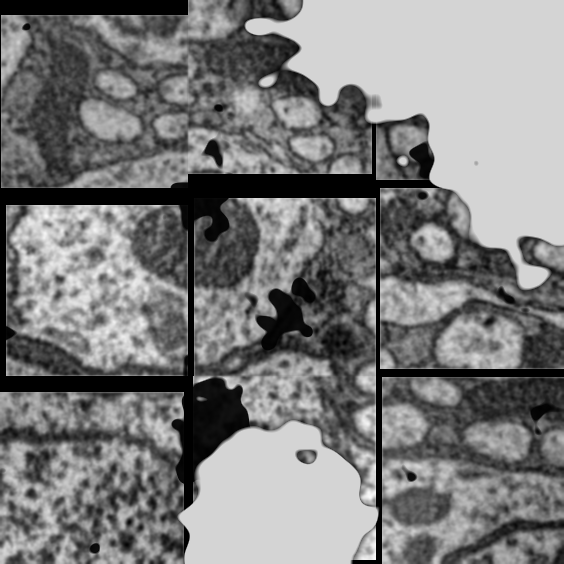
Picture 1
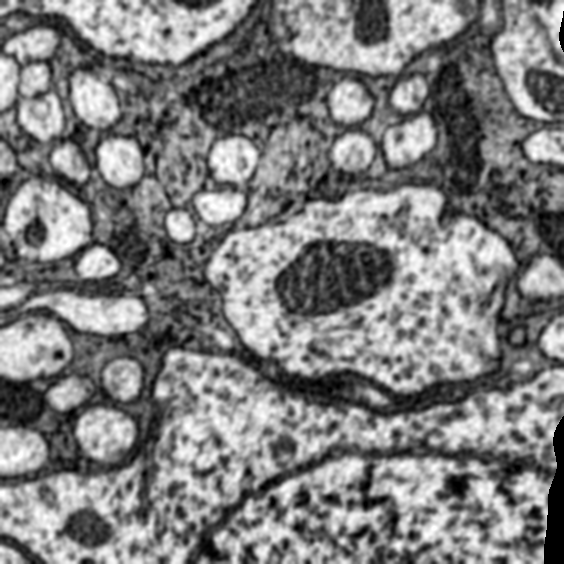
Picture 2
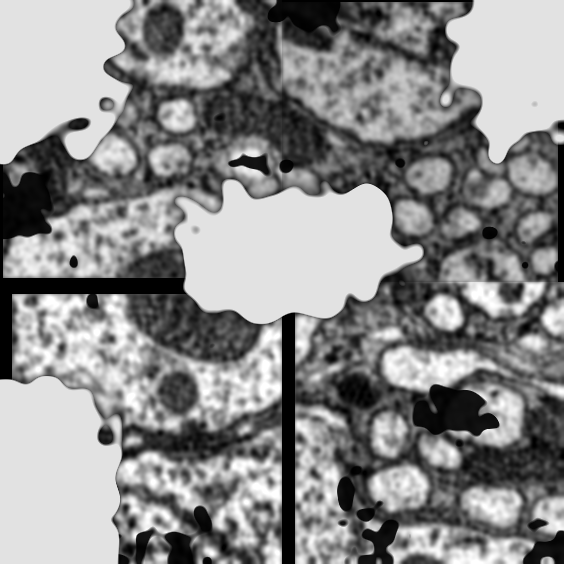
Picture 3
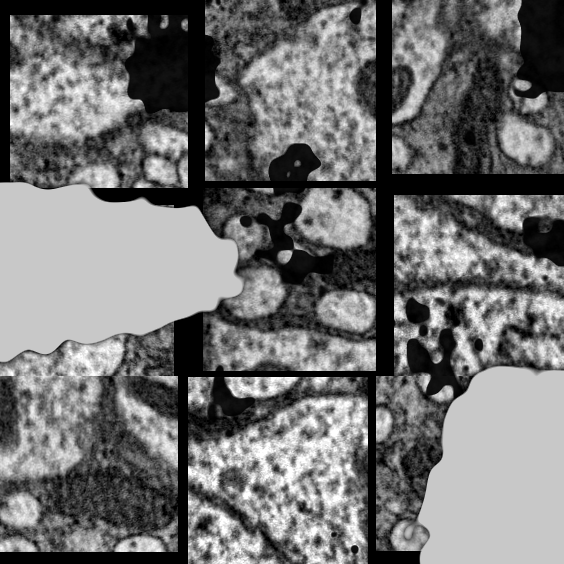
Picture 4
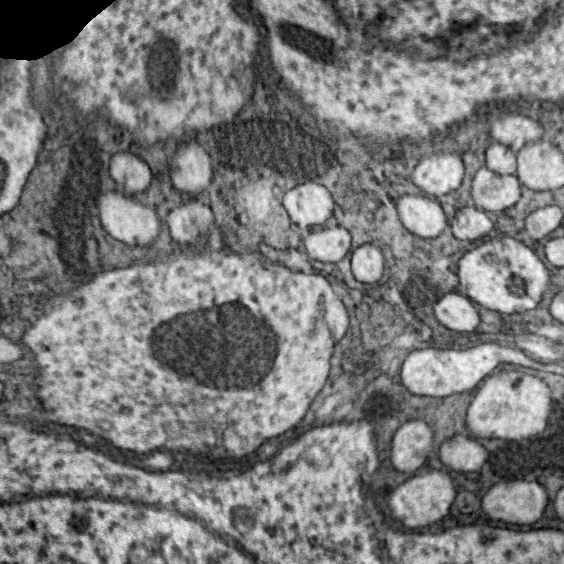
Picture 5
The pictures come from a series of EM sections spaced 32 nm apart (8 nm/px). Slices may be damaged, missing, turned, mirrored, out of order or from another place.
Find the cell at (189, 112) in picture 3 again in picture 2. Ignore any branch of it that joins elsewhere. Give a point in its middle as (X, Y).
(349, 101)

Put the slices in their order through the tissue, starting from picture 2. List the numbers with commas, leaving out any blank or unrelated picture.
2, 4, 5, 1, 3

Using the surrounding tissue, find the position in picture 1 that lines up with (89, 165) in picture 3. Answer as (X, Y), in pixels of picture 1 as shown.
(88, 133)

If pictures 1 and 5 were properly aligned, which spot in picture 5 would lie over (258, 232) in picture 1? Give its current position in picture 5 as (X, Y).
(279, 334)

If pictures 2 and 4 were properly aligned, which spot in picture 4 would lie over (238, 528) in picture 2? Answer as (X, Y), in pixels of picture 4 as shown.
(267, 563)

